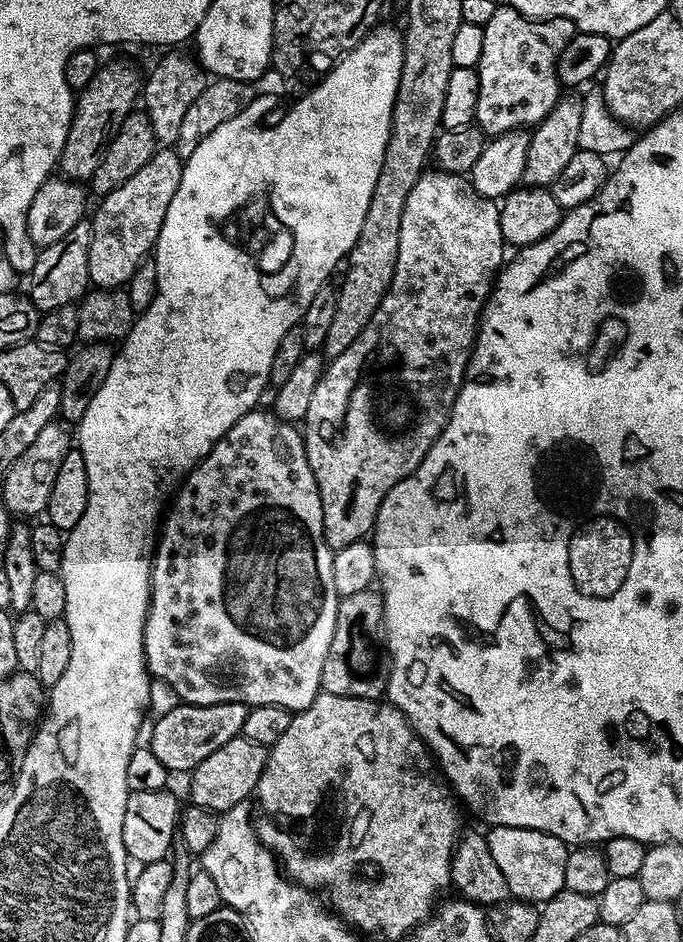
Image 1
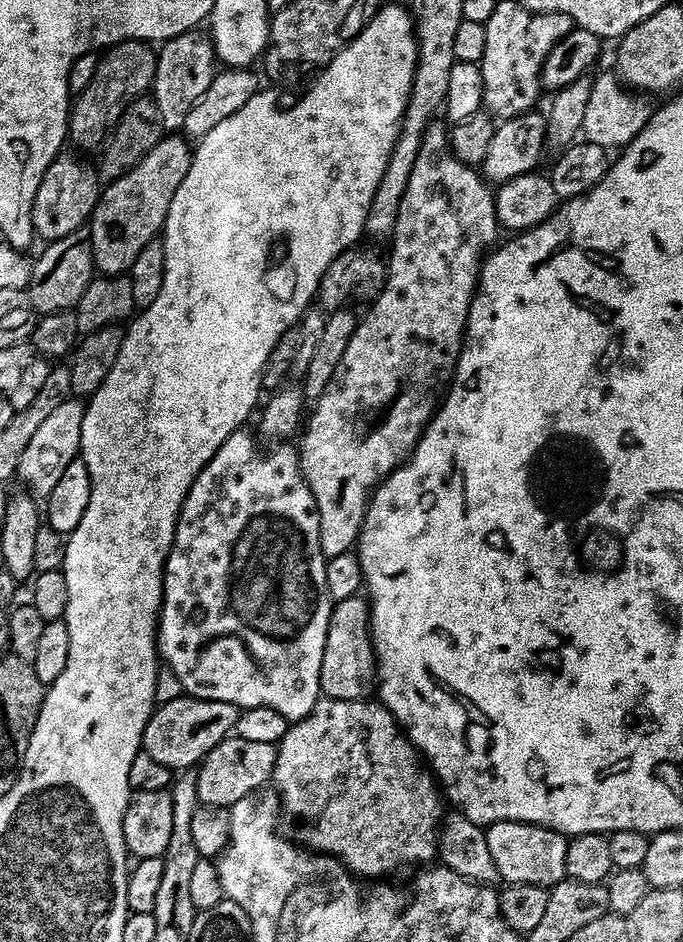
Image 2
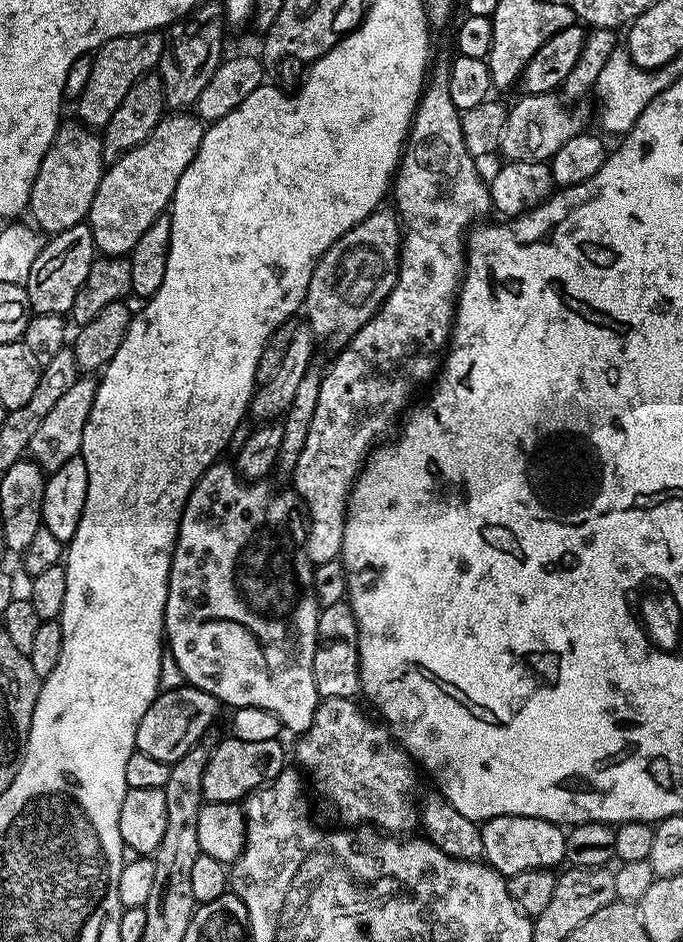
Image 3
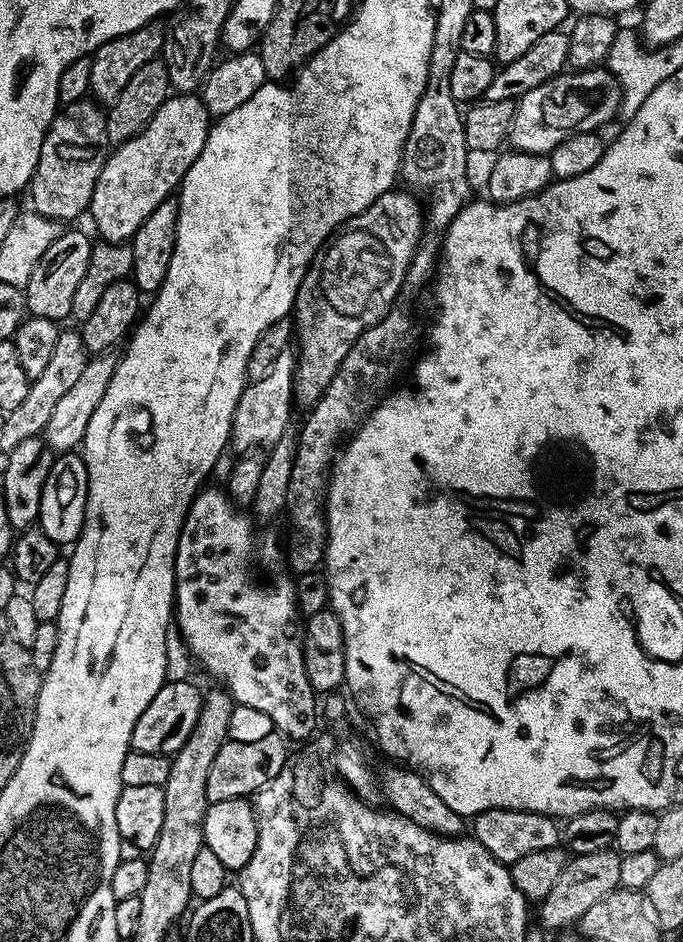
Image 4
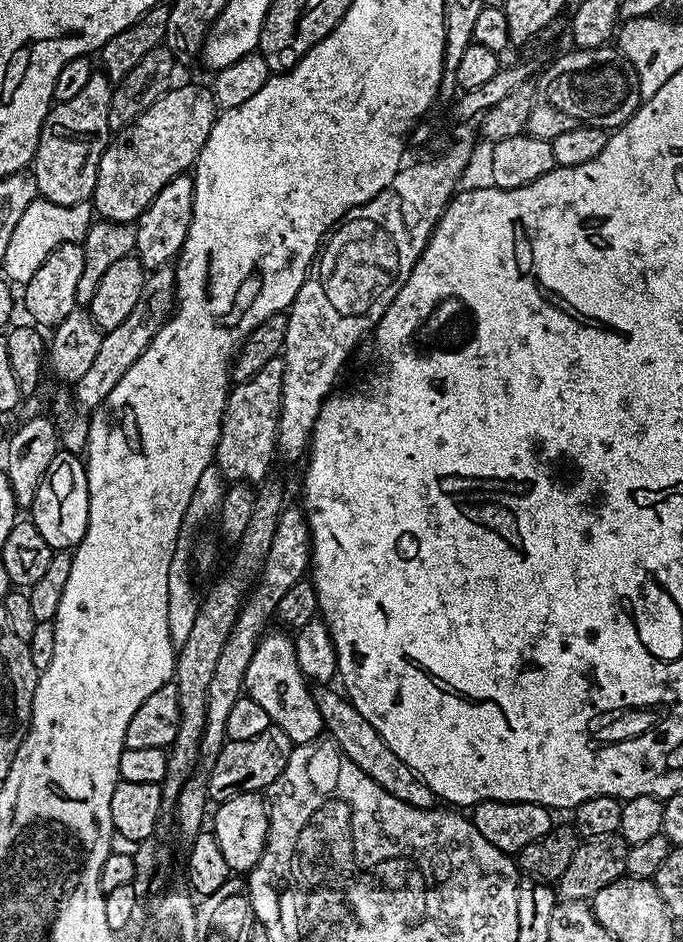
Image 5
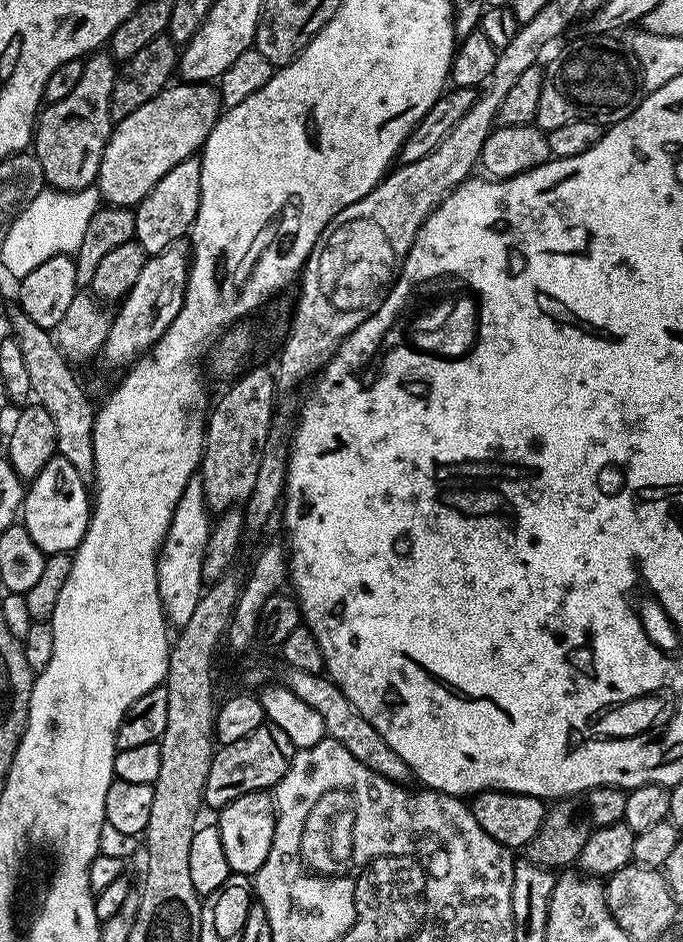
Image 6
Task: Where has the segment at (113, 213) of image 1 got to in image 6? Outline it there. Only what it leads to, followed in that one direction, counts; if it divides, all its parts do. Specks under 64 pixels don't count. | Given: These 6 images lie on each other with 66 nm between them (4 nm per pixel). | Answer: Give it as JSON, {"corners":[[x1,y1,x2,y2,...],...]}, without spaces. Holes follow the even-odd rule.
{"corners":[[176,82,150,102,142,102,134,114,115,121,100,163,101,197,117,208,140,204,158,186,162,174,174,170,178,162,193,159,203,149,221,115,220,93,208,82]]}

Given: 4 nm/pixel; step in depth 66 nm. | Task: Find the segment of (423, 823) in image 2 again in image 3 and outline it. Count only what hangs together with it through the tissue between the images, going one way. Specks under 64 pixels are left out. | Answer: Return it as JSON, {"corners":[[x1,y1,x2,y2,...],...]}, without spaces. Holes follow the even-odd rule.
{"corners":[[323,698,316,706,314,722,299,737,296,760,305,773,316,779,316,788,336,807,336,812,348,826,371,826,388,834,408,834,418,824,418,791,416,792,417,765,411,756,396,743,383,723,371,720,356,705,355,699]]}

